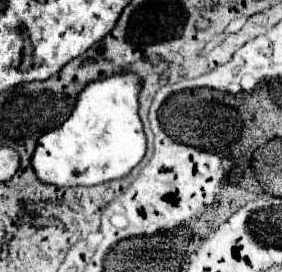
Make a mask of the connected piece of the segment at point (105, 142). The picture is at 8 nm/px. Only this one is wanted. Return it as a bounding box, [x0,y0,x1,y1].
[31,75,147,187]

